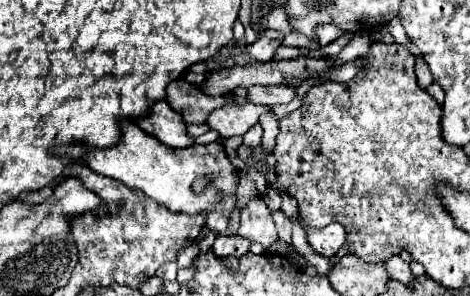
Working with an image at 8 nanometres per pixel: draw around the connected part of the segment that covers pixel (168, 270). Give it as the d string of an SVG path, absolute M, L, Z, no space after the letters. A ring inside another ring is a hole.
M176 262L163 264L156 272L156 276L162 280L175 280L177 276L178 266Z

